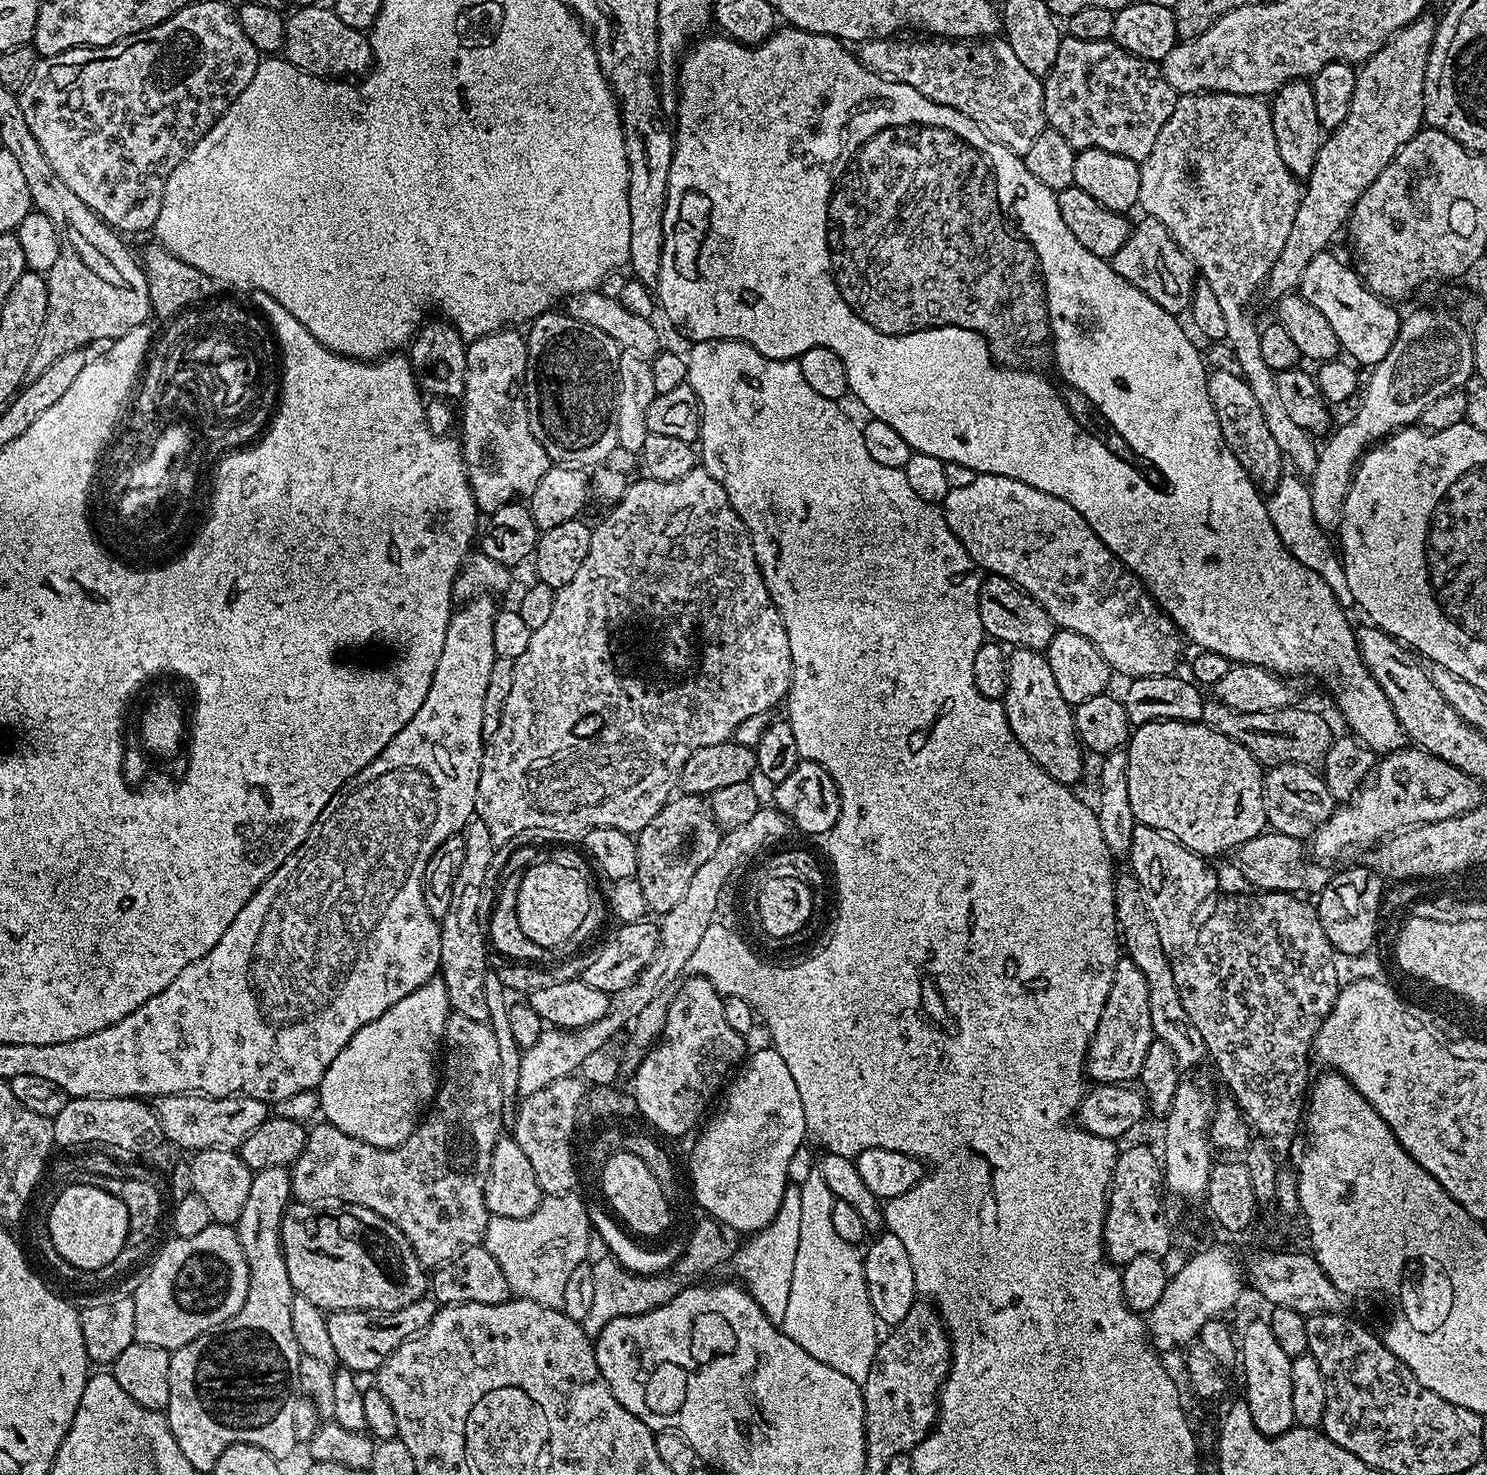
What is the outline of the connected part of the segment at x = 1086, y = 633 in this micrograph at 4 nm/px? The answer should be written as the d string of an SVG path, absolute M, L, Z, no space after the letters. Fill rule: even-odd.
M977 474L974 482L970 482L967 486L949 488L942 505L942 511L950 530L962 542L962 546L968 551L970 558L977 566L983 569L985 573L993 576L1004 576L1010 582L1018 585L1031 600L1040 603L1042 610L1046 610L1046 614L1057 629L1082 634L1082 638L1088 638L1090 642L1094 642L1098 654L1102 654L1102 658L1106 658L1106 662L1112 667L1113 673L1120 675L1121 672L1124 678L1135 678L1137 676L1166 676L1177 671L1176 663L1180 660L1180 644L1182 645L1180 629L1163 612L1160 605L1148 595L1148 589L1141 584L1139 578L1101 542L1098 534L1094 534L1094 530L1086 522L1086 518L1082 518L1082 514L1078 514L1078 510L1074 510L1074 506L1070 506L1062 498L1054 498L1054 494L1034 490L1034 486L1026 486L1026 482L1021 480L995 476L994 474Z

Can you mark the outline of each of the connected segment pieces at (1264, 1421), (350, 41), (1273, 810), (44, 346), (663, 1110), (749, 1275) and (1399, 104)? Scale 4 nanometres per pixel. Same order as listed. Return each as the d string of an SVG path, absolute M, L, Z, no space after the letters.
M1269 1323L1264 1328L1253 1328L1248 1324L1244 1334L1244 1340L1242 1336L1242 1364L1244 1360L1244 1393L1242 1396L1250 1410L1252 1425L1264 1436L1281 1436L1283 1432L1289 1432L1296 1424L1294 1408L1290 1403L1292 1360L1278 1346L1278 1341L1271 1333Z
M316 4L287 13L282 56L301 72L325 78L339 77L339 72L363 73L373 63L369 37L346 26L346 22L341 22L331 7L319 8Z
M1280 764L1265 771L1262 802L1271 831L1280 832L1284 836L1308 838L1332 817L1334 793L1325 777L1320 777L1318 773L1304 764Z
M69 235L60 245L57 261L46 273L48 313L38 334L38 346L34 346L34 358L30 358L28 380L38 378L46 366L51 366L57 358L65 357L72 350L87 349L88 344L96 344L99 340L118 340L139 324L149 323L153 315L146 279L135 281L133 287L121 276L109 276L101 272L95 263L88 261L87 264L80 247L78 238Z
M692 974L689 977L689 980L681 979L678 987L671 993L672 1001L664 1012L664 1033L660 1032L654 1046L643 1053L643 1059L634 1073L634 1095L639 1115L643 1118L645 1116L658 1131L665 1132L668 1136L684 1136L692 1127L695 1129L701 1123L700 1115L709 1111L708 1103L719 1090L720 1083L722 1088L730 1073L746 1056L745 1037L740 1036L738 1030L730 1030L730 1025L726 1022L726 1014L722 1011L724 997L705 976Z
M792 1182L784 1189L776 1216L764 1228L753 1231L739 1245L730 1261L730 1267L736 1271L735 1279L756 1300L768 1321L777 1326L783 1325L786 1318L786 1301L790 1298L790 1282L794 1278L794 1258L798 1254L801 1223L802 1194L799 1183Z
M1425 14L1421 16L1419 20L1415 20L1413 24L1405 26L1403 30L1397 32L1396 35L1393 36L1387 44L1385 44L1382 50L1378 50L1369 60L1365 60L1362 67L1359 71L1357 71L1356 85L1354 86L1353 98L1349 106L1349 114L1347 114L1345 121L1342 122L1341 126L1333 131L1331 135L1329 135L1320 145L1320 153L1318 154L1318 158L1314 164L1314 170L1311 171L1311 174L1306 177L1304 182L1304 184L1306 184L1306 192L1304 194L1303 191L1303 194L1297 203L1294 222L1291 224L1290 235L1286 238L1286 245L1283 246L1282 254L1279 256L1276 263L1277 270L1279 269L1282 272L1292 272L1293 283L1298 284L1300 282L1301 276L1305 272L1306 266L1309 265L1309 262L1314 254L1323 252L1329 247L1328 242L1337 232L1339 226L1341 229L1343 220L1349 215L1352 205L1380 172L1377 170L1376 164L1383 164L1383 166L1386 167L1394 158L1394 154L1398 154L1400 147L1406 142L1410 142L1410 138L1414 138L1416 133L1420 131L1422 125L1425 123L1424 79L1426 78L1426 66L1428 65L1428 51L1432 48L1432 39L1436 36L1437 26L1437 21L1435 19L1431 20L1430 17L1431 15Z

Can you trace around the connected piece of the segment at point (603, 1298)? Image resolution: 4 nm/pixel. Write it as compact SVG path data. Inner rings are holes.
M604 1254L601 1260L591 1261L594 1278L594 1302L590 1312L582 1321L583 1327L589 1333L599 1333L606 1322L618 1316L640 1316L663 1304L669 1304L682 1287L681 1281L672 1274L641 1276L626 1269L611 1254Z

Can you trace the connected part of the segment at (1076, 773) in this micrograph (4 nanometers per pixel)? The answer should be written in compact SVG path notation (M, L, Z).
M1016 646L1007 653L1006 667L1008 685L1002 703L1014 738L1018 738L1022 750L1030 754L1032 761L1048 771L1058 783L1075 785L1084 768L1085 753L1076 735L1073 709L1066 698L1058 694L1058 685L1054 683L1054 674L1050 674L1047 655L1034 648Z

